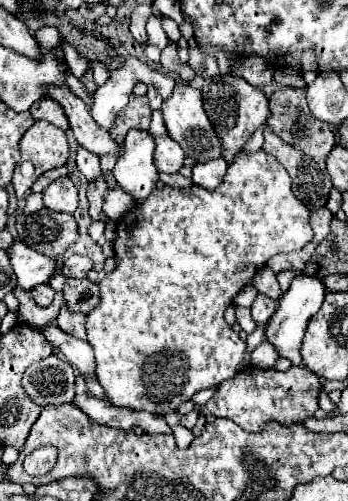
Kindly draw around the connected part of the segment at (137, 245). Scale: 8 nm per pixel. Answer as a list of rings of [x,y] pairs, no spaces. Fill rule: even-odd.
[[[263,149],[255,153],[239,151],[235,159],[227,167],[227,175],[219,187],[213,191],[203,189],[199,185],[191,185],[187,189],[175,189],[175,187],[163,187],[151,191],[151,195],[143,203],[135,203],[119,221],[117,221],[117,237],[113,243],[115,249],[115,263],[117,267],[105,275],[105,279],[99,283],[101,303],[87,315],[85,329],[87,329],[87,341],[95,351],[95,375],[105,389],[105,397],[109,403],[129,409],[143,409],[153,415],[169,415],[179,409],[181,403],[189,401],[197,391],[219,385],[225,379],[231,379],[235,375],[235,369],[243,363],[245,357],[245,341],[231,329],[231,325],[223,319],[225,309],[233,303],[235,295],[251,285],[257,269],[261,269],[269,257],[277,253],[289,253],[305,247],[313,239],[313,229],[309,225],[309,209],[299,203],[299,199],[291,191],[291,179],[283,165],[273,157],[267,155]]]

